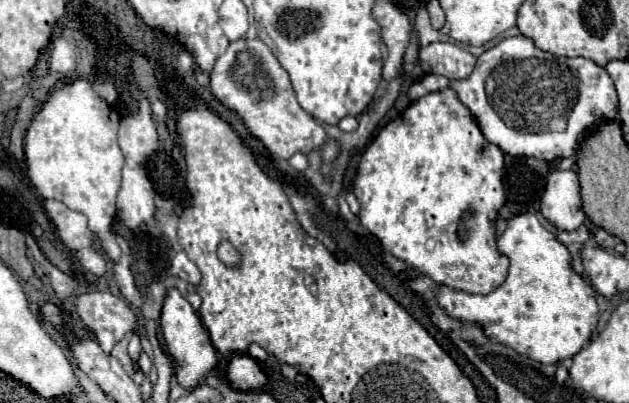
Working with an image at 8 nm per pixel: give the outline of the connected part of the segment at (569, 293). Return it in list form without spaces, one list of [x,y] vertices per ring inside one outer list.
[[[534,214],[514,216],[506,232],[498,238],[498,248],[510,258],[504,284],[486,296],[470,296],[440,286],[440,306],[458,320],[480,322],[486,336],[542,364],[572,358],[588,344],[599,320],[599,309],[596,298],[588,294],[587,284],[572,268],[570,250],[548,232]]]

